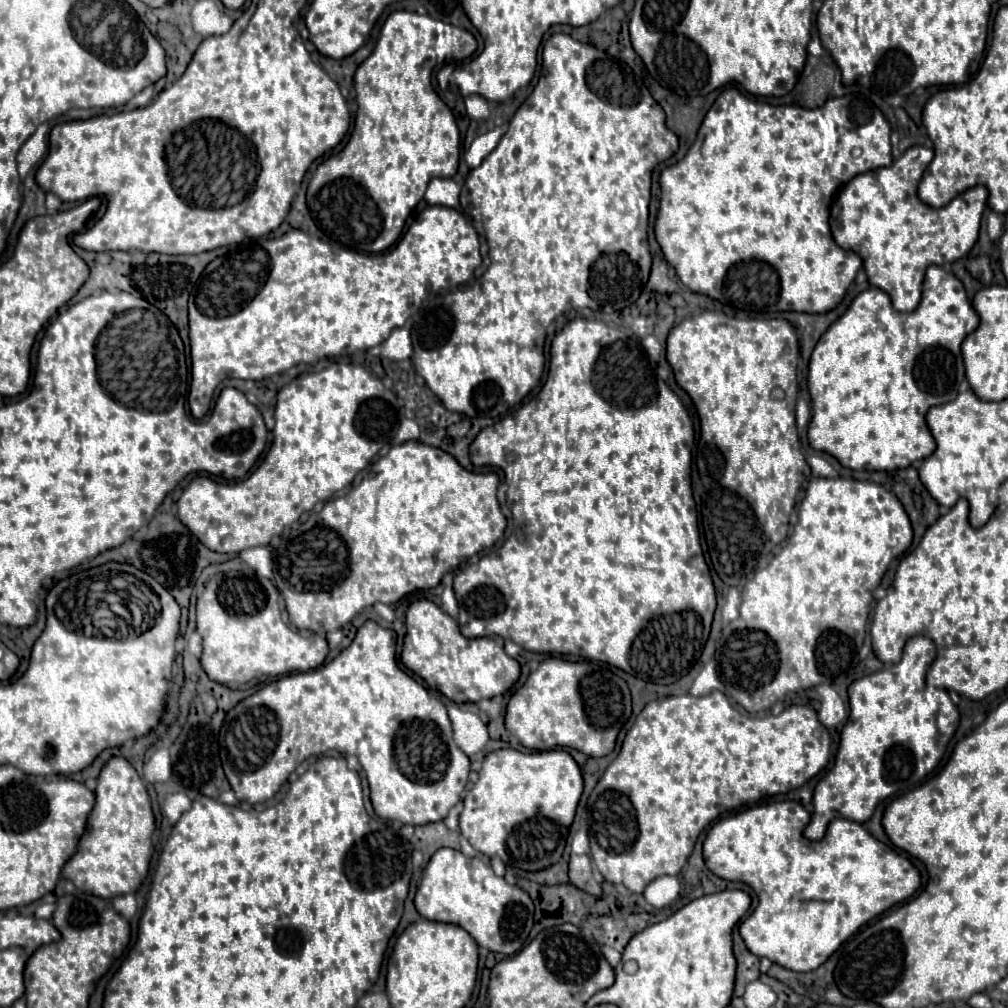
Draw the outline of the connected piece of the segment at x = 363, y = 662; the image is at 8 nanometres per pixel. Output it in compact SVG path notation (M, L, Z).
M368 620L356 634L354 642L340 652L338 658L334 658L332 662L324 664L322 668L316 668L312 672L296 672L292 676L282 676L276 682L266 684L262 690L258 690L256 694L252 694L250 698L242 700L236 708L232 708L226 718L224 718L224 726L220 730L220 758L222 758L222 766L226 772L226 778L234 790L234 794L238 796L238 800L244 800L248 804L264 804L268 800L272 800L276 796L276 792L280 790L280 786L288 780L288 776L294 772L294 768L310 758L310 756L320 756L326 750L338 750L342 754L354 754L358 756L363 772L366 772L370 789L370 800L374 812L380 818L386 820L398 820L402 824L412 824L412 826L424 826L430 822L440 822L448 816L448 812L460 802L460 794L464 792L466 784L468 784L468 774L470 774L470 758L456 746L454 738L452 738L452 726L450 726L450 718L446 712L446 706L432 698L428 694L428 690L418 684L412 676L408 676L404 670L400 670L398 662L396 662L396 642L394 642L394 632L388 628L382 628L380 624Z

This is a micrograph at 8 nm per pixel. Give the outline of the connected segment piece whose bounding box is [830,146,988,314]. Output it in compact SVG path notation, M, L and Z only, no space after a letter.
M908 148L892 166L854 176L830 208L834 242L862 258L870 284L884 290L892 298L894 308L904 314L916 310L928 266L952 264L976 244L988 200L988 190L974 186L938 210L920 202L916 188L932 158L934 150L930 148Z

